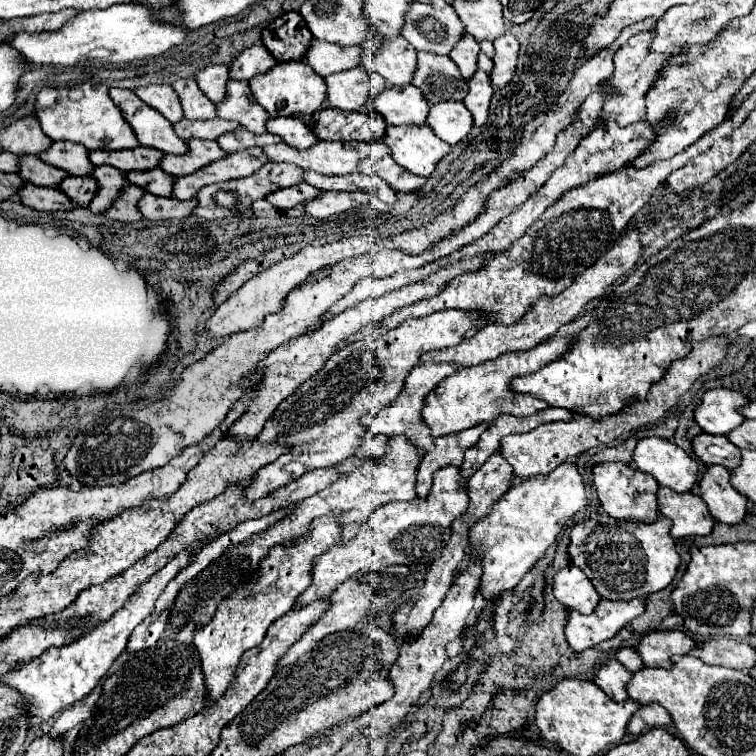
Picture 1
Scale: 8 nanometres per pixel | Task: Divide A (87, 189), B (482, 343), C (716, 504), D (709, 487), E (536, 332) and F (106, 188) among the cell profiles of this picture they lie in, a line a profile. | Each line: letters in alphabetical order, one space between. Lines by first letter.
A
B E
C D
F

